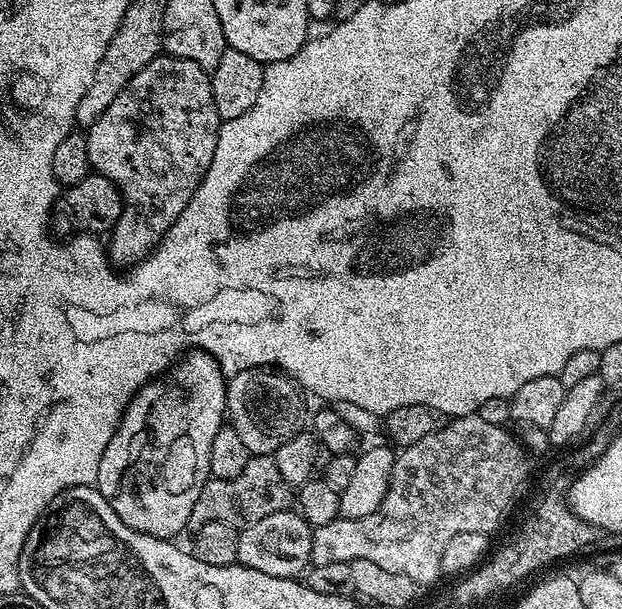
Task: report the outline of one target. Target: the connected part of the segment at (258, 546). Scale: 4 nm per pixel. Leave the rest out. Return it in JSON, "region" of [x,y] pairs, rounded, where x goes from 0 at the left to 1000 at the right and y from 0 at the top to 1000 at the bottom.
{"region":[[[445,837],[423,842],[399,857],[383,875],[381,924],[434,946],[481,947],[500,924],[503,865],[476,837]]]}

